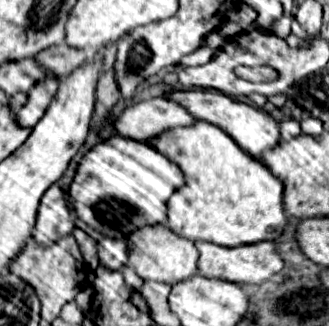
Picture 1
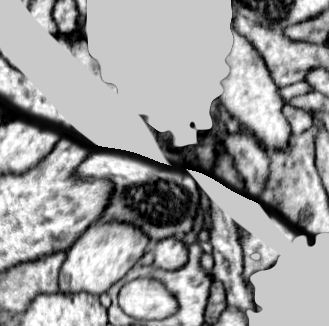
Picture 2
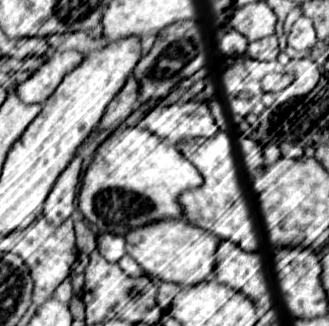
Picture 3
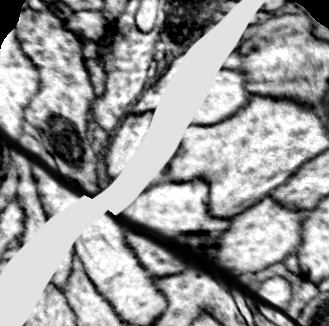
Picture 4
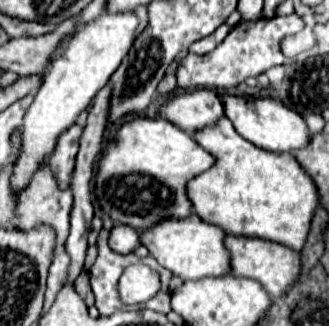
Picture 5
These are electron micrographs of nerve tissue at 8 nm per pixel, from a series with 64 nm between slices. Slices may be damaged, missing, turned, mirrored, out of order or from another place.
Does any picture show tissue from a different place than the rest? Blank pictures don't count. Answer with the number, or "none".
none

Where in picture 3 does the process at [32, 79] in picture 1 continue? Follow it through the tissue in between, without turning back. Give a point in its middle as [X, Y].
[26, 48]

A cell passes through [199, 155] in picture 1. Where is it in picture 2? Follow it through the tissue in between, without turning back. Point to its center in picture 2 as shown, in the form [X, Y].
[17, 220]

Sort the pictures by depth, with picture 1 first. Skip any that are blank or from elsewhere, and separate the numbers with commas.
1, 3, 4, 5, 2

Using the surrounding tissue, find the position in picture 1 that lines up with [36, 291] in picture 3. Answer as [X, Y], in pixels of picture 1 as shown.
[48, 307]

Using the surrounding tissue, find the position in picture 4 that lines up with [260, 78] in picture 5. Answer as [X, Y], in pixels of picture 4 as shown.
[153, 61]

